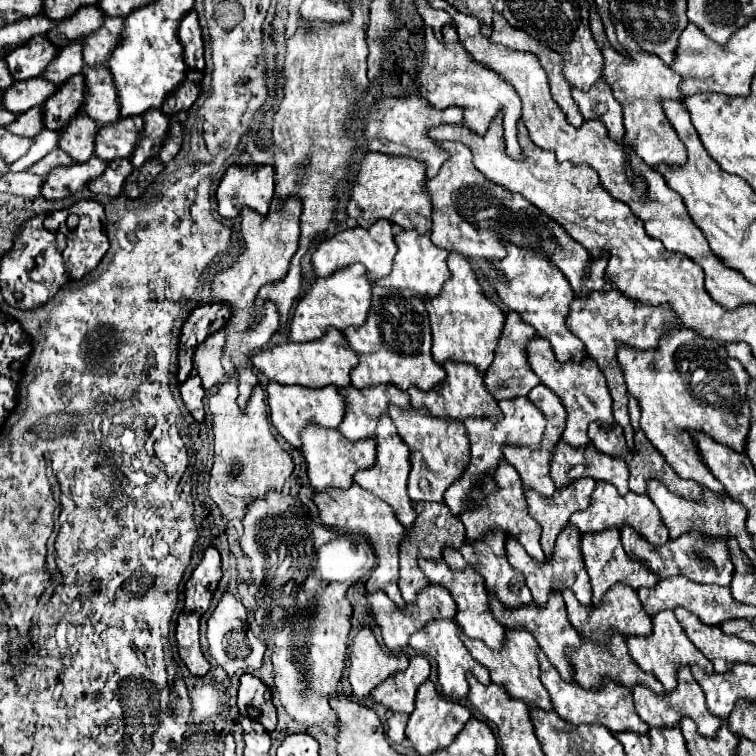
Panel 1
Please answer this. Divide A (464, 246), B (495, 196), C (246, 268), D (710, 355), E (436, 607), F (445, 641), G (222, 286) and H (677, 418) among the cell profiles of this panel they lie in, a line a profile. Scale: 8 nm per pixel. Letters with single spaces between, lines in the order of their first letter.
A B
C G
D H
E
F

